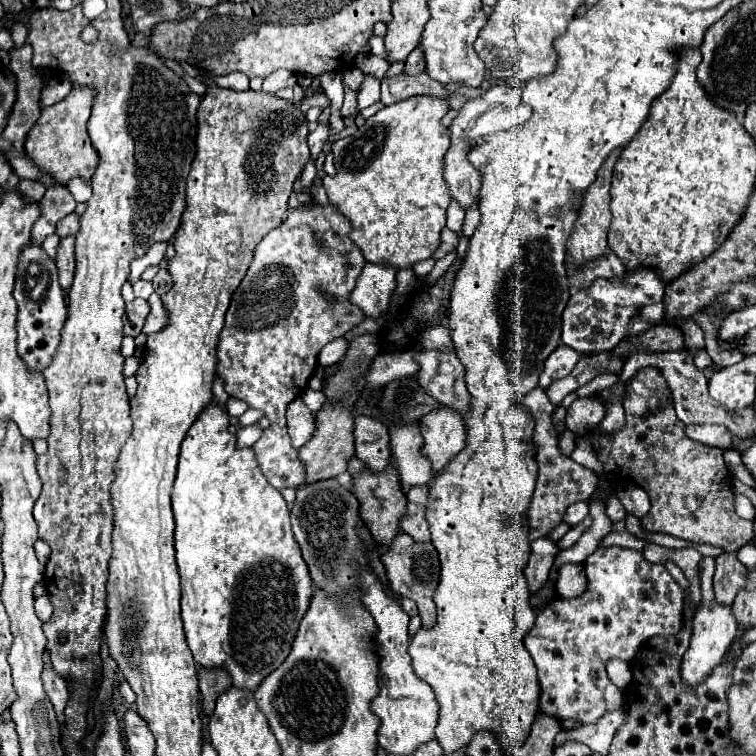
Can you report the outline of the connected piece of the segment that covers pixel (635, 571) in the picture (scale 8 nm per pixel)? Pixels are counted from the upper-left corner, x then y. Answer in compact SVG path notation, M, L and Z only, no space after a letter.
M599 546L583 566L589 578L589 588L585 594L569 600L555 600L549 608L545 608L537 616L533 630L527 634L525 646L539 672L541 710L549 716L555 716L557 720L579 718L581 722L595 722L603 714L623 706L623 692L613 686L613 682L609 682L605 674L605 662L609 658L631 662L637 654L637 648L641 648L647 638L665 636L667 628L681 628L685 592L671 578L663 564L647 562L637 550Z

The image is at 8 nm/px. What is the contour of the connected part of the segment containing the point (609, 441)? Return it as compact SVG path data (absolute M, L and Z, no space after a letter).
M643 370L637 374L641 382L645 382L647 388L655 392L653 398L643 398L637 396L631 386L627 388L627 398L625 398L625 426L613 434L601 434L597 432L597 458L603 464L605 474L619 474L621 478L629 478L635 482L639 488L643 488L649 494L651 500L651 510L641 518L641 528L645 532L659 532L659 534L669 534L681 540L689 540L695 544L711 544L711 546L721 546L725 552L739 550L741 546L749 544L753 540L753 522L741 520L735 514L733 508L733 490L731 490L731 472L725 466L723 460L723 450L715 446L707 446L701 442L691 440L685 434L685 424L675 416L669 392L663 388L655 388L655 384L665 384L661 374L657 370Z

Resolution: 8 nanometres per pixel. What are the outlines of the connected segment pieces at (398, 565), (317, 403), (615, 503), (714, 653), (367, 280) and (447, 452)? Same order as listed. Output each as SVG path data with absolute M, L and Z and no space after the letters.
M403 530L397 532L395 540L391 542L391 546L383 552L381 562L385 566L387 578L391 588L405 596L411 598L413 602L417 602L419 606L419 616L423 620L423 626L429 628L435 624L435 602L433 602L433 592L439 584L439 558L437 558L437 550L433 548L431 542L415 542L409 534L405 534Z
M306 388L302 394L303 402L313 413L317 413L317 410L325 404L325 398L327 396L321 390L316 391L310 388Z
M617 496L609 498L609 502L607 502L607 506L605 506L605 512L607 512L607 516L609 516L611 520L623 520L623 518L625 518L625 508L623 508L623 504L619 502Z
M713 602L711 606L699 606L697 608L695 618L693 618L691 646L685 652L683 664L681 664L681 678L685 684L697 684L705 676L709 676L709 670L713 670L713 666L717 666L717 662L721 662L727 646L733 642L735 630L737 630L737 620L731 614L729 606L721 606L721 604Z
M365 264L361 276L353 292L349 294L349 302L359 306L367 316L379 318L387 312L389 300L395 290L395 270L389 266L373 266Z
M441 406L421 418L421 432L425 438L421 452L431 462L433 476L437 476L465 448L465 424Z

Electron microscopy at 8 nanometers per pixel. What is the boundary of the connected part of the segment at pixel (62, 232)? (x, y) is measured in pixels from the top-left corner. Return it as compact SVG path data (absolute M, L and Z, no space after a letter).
M69 214L65 216L59 224L57 224L57 234L59 238L65 238L65 236L71 236L71 234L77 234L79 230L79 218L75 214Z

